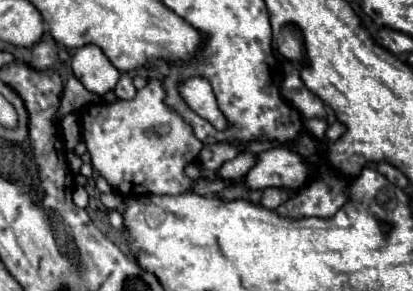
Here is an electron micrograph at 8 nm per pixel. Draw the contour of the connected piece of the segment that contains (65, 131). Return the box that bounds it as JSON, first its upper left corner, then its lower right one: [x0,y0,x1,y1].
[61,114,81,150]

